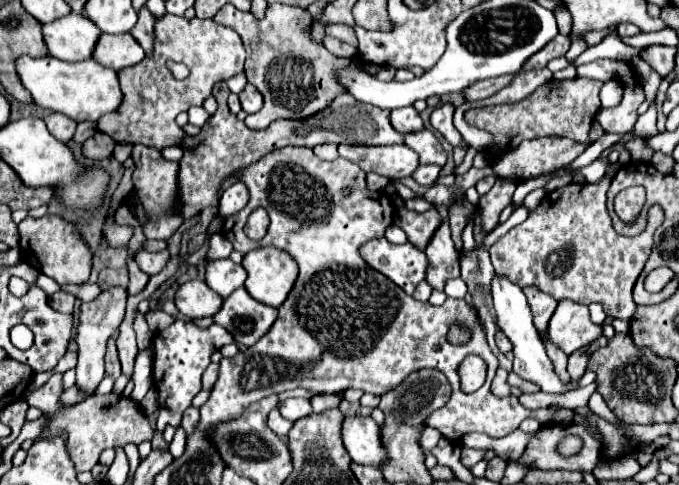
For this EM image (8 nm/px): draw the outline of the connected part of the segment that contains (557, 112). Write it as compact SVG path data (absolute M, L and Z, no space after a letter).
M552 79L538 87L530 97L522 99L520 103L508 103L508 105L494 105L494 107L478 107L472 111L466 111L466 121L470 125L476 125L480 129L486 129L496 139L496 151L504 153L516 147L524 139L534 137L570 137L574 141L586 143L590 125L596 117L598 105L598 93L602 83L600 81L584 81L584 79L570 79L570 81L558 81Z

